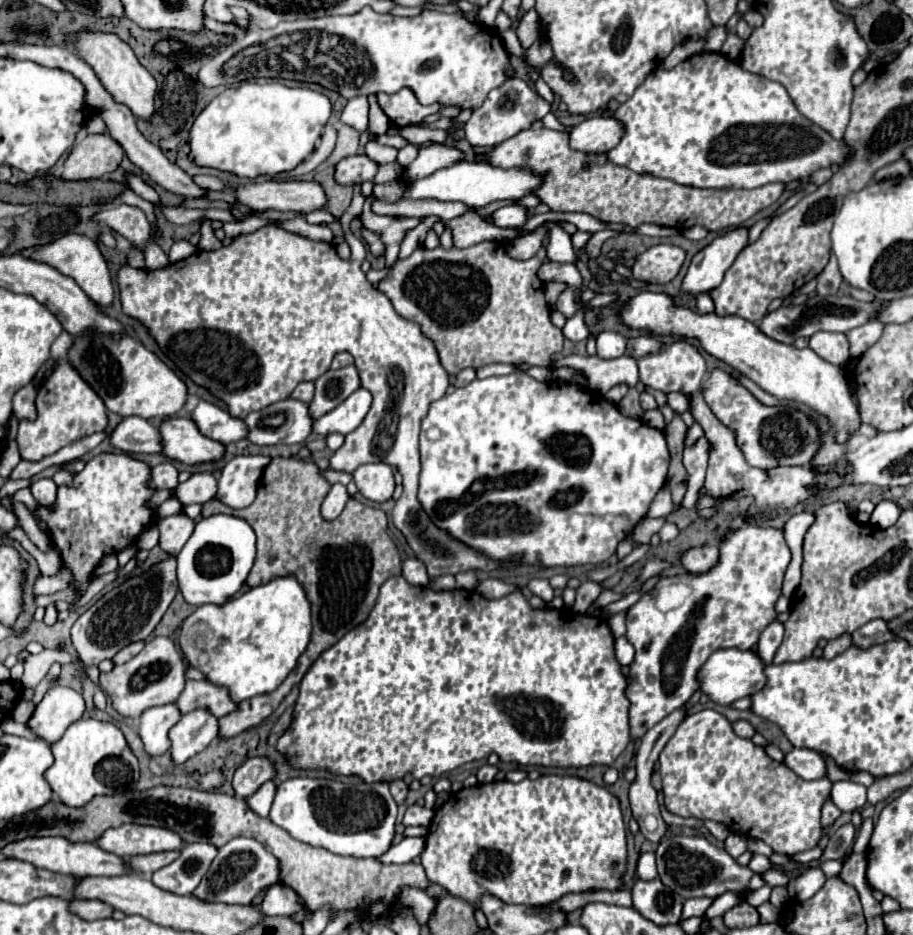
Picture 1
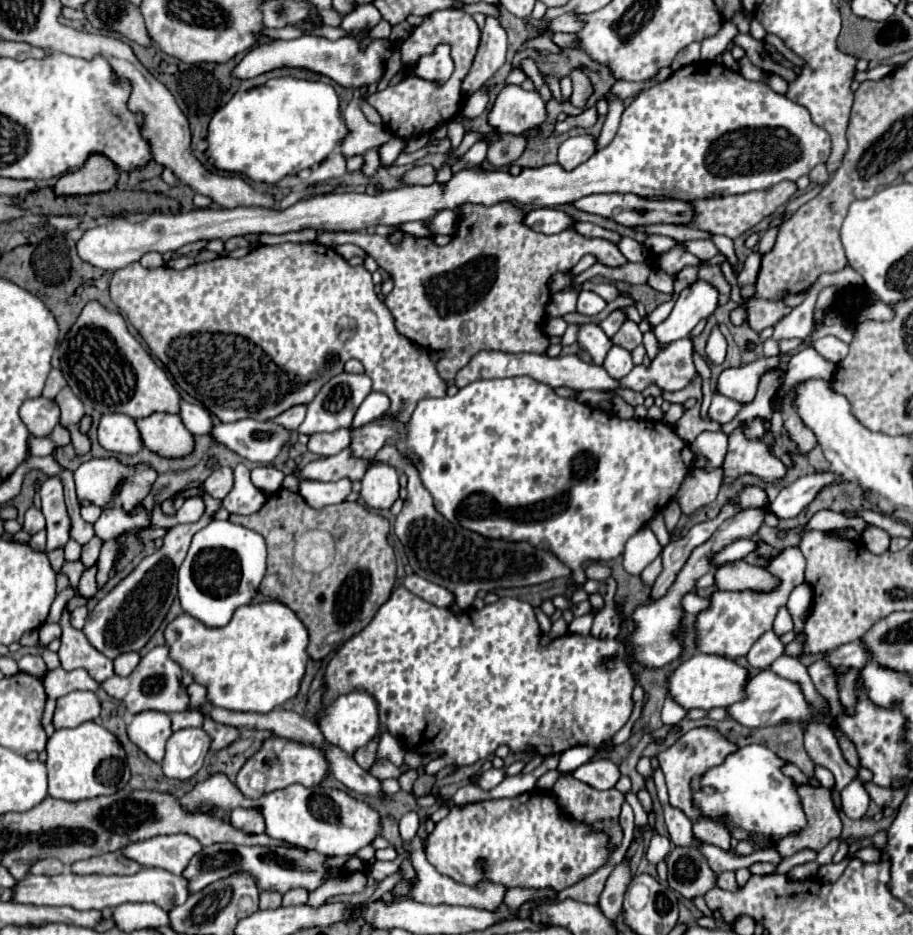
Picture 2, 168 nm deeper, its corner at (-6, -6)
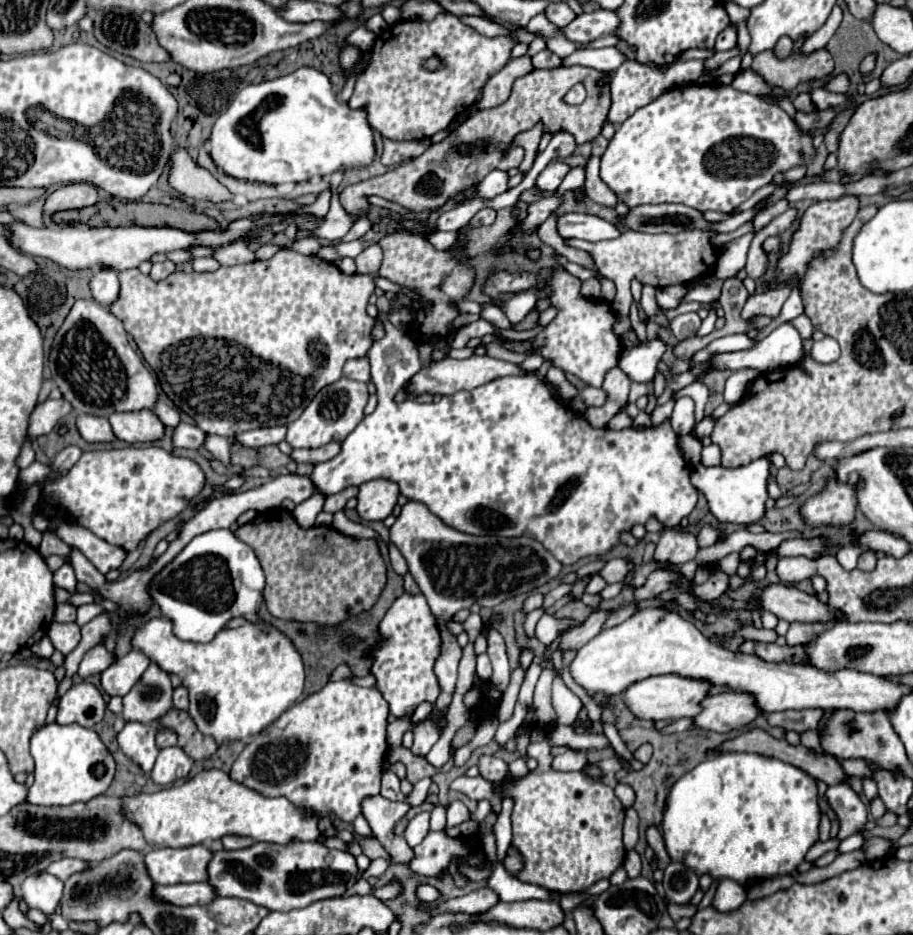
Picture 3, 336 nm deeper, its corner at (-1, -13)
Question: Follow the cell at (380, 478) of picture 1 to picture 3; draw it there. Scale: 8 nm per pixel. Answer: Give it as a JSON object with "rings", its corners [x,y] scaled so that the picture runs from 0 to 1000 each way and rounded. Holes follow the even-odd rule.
{"rings":[[[406,512],[393,521],[391,549],[400,557],[419,557],[430,549],[437,532],[435,517],[426,512]]]}

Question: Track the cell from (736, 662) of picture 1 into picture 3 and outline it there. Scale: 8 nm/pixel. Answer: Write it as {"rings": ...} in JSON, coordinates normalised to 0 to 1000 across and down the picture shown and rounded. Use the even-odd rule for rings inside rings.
{"rings":[[[722,722],[722,724],[709,724],[691,733],[685,739],[685,750],[700,769],[713,769],[713,771],[737,769],[739,771],[746,767],[766,765],[768,750],[777,743],[779,735],[781,733],[774,726],[757,726],[757,724],[746,724],[746,722]]]}

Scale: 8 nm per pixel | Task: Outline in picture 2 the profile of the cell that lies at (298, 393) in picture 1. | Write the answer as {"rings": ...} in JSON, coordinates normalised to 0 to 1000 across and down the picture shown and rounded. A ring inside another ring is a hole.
{"rings":[[[322,434],[322,436],[309,441],[307,445],[302,445],[298,451],[302,451],[304,456],[311,456],[313,460],[322,462],[331,453],[333,445],[335,445],[335,434]]]}

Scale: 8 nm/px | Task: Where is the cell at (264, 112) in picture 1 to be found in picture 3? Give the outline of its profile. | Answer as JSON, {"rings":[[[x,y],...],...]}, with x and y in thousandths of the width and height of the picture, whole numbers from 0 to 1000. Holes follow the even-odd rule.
{"rings":[[[338,72],[319,80],[271,91],[235,129],[231,168],[251,189],[281,196],[327,196],[369,181],[398,179],[409,172],[409,138],[400,121],[371,110],[360,84]]]}

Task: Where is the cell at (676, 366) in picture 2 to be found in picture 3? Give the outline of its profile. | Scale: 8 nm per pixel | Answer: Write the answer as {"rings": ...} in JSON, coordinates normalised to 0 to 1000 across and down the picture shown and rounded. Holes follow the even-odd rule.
{"rings":[[[641,414],[639,418],[636,418],[636,425],[639,425],[639,429],[643,431],[643,433],[647,433],[647,435],[658,435],[658,433],[663,433],[663,429],[665,429],[665,420],[656,414]]]}

